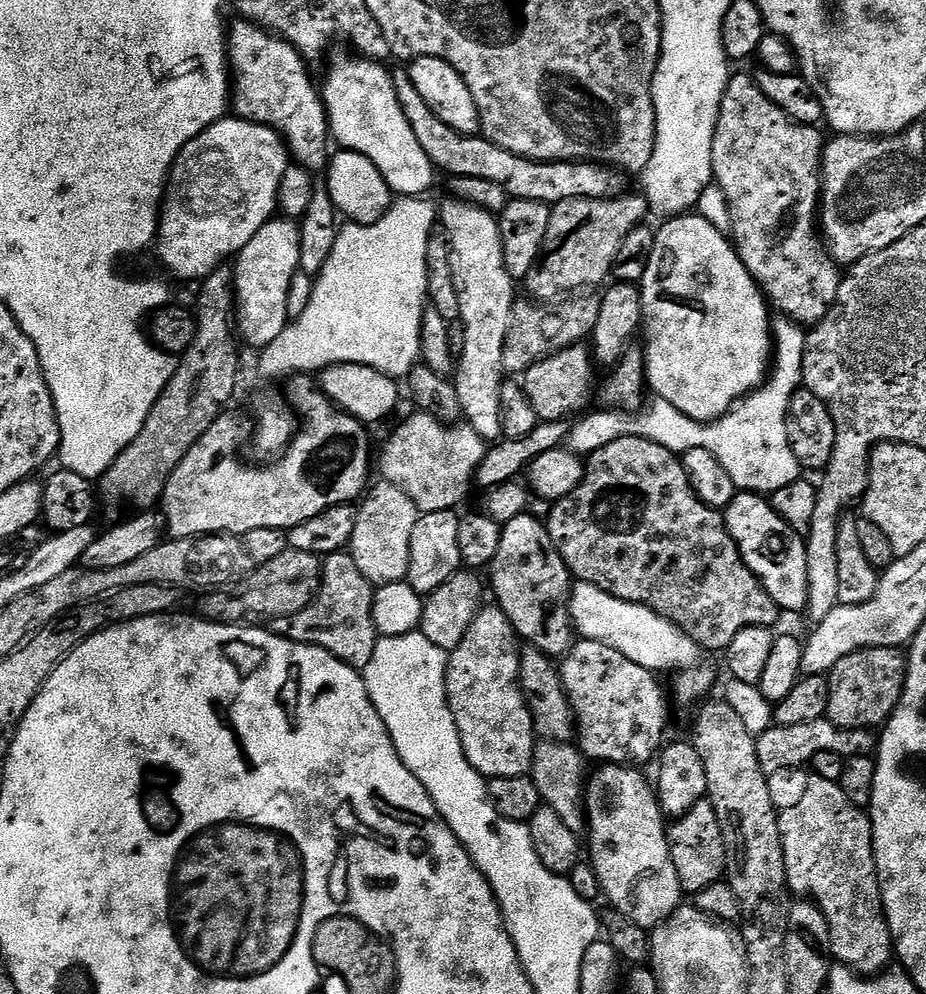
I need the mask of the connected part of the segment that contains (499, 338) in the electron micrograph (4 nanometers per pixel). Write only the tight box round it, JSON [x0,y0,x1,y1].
[438,198,518,442]

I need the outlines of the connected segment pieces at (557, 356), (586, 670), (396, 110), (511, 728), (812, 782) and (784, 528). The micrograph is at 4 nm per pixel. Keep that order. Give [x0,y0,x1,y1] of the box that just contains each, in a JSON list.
[[522,346,594,421],[559,638,668,766],[322,55,434,197],[446,606,536,779],[779,775,894,978],[722,490,808,613]]

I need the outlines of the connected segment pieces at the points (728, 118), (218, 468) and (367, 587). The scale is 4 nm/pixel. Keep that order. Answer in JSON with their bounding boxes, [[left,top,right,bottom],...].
[[713,75,842,326],[162,374,374,538],[271,551,378,670]]

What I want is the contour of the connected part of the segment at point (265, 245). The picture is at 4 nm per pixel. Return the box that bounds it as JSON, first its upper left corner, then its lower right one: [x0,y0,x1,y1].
[234,218,300,349]

